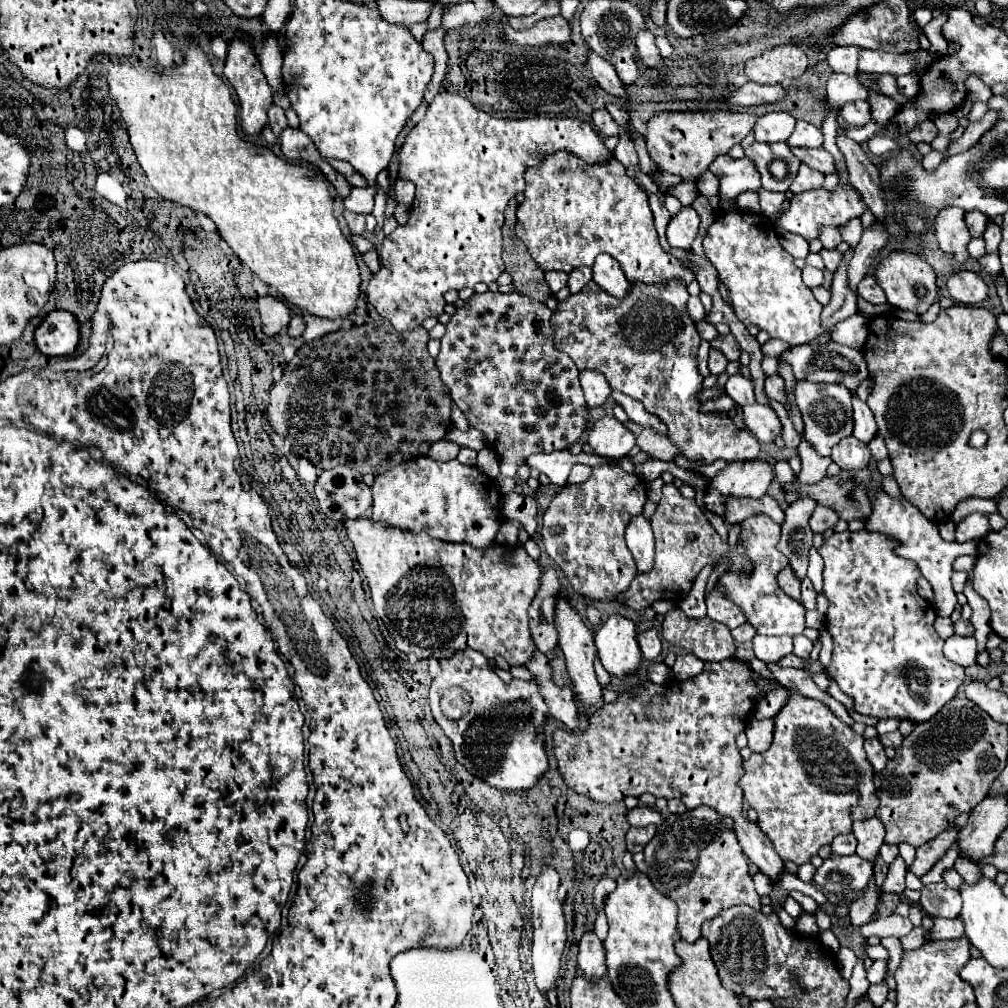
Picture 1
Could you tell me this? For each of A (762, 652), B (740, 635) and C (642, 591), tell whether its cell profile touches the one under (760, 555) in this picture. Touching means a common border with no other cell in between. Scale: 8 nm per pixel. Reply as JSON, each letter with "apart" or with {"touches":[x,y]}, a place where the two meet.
{"A":{"touches":[774,636]},"B":{"touches":[752,627]},"C":{"touches":[749,558]}}

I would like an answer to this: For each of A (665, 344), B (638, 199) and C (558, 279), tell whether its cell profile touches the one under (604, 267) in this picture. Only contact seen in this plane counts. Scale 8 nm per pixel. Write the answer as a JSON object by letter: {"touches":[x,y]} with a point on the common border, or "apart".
{"A":{"touches":[611,295]},"B":{"touches":[618,265]},"C":"apart"}

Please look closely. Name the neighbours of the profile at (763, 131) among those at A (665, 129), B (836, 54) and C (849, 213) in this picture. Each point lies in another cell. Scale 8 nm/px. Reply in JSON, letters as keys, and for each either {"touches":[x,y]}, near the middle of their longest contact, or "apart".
{"A":{"touches":[754,124]},"B":"apart","C":"apart"}

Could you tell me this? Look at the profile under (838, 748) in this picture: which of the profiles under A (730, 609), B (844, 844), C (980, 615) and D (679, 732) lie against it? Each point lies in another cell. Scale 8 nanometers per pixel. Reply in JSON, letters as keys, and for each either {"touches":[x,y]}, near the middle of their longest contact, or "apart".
{"A":"apart","B":{"touches":[838,834]},"C":"apart","D":{"touches":[770,841]}}

